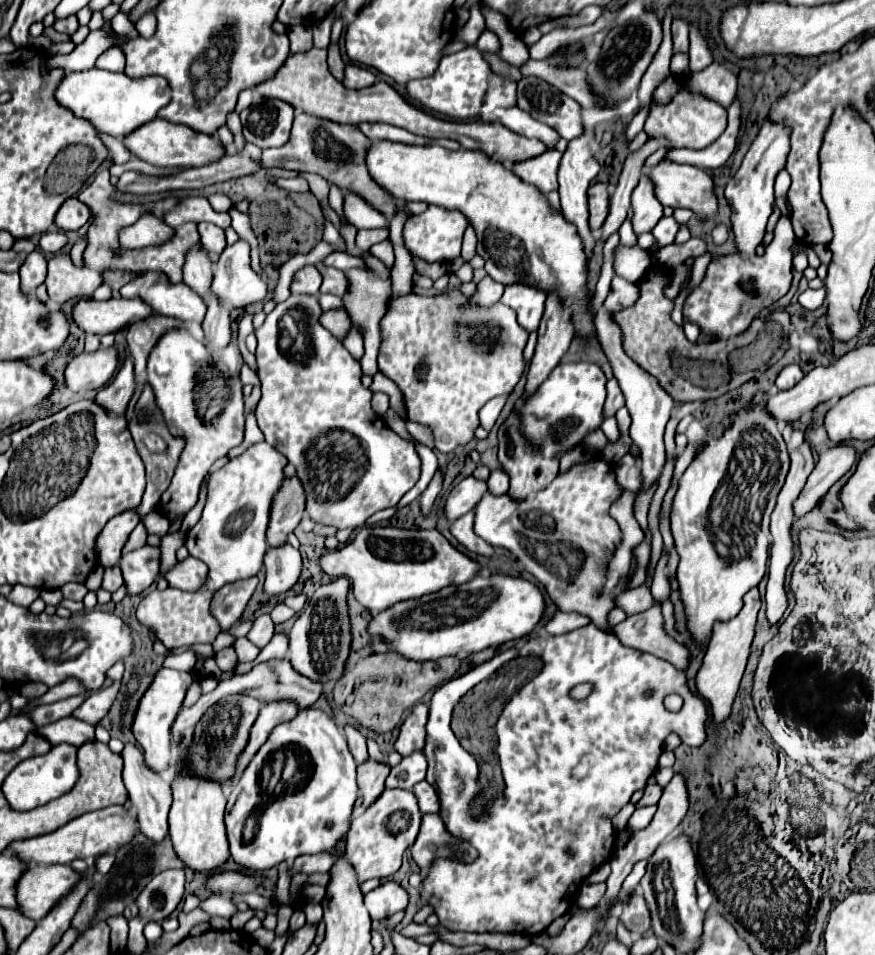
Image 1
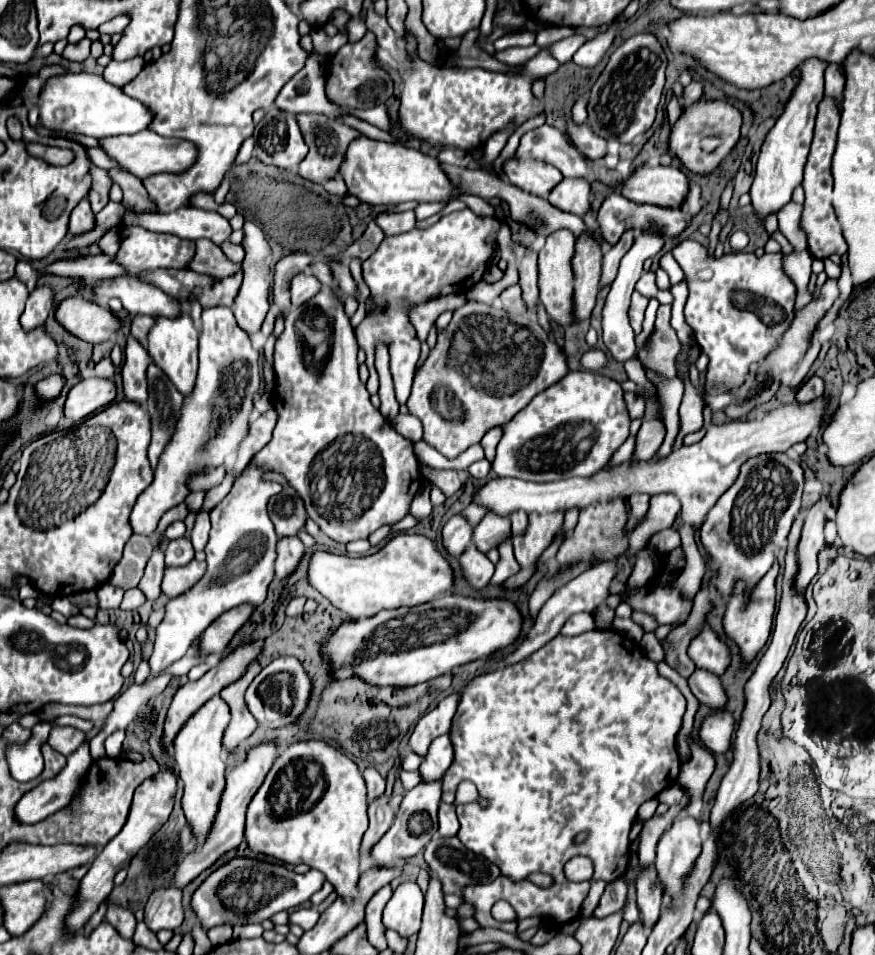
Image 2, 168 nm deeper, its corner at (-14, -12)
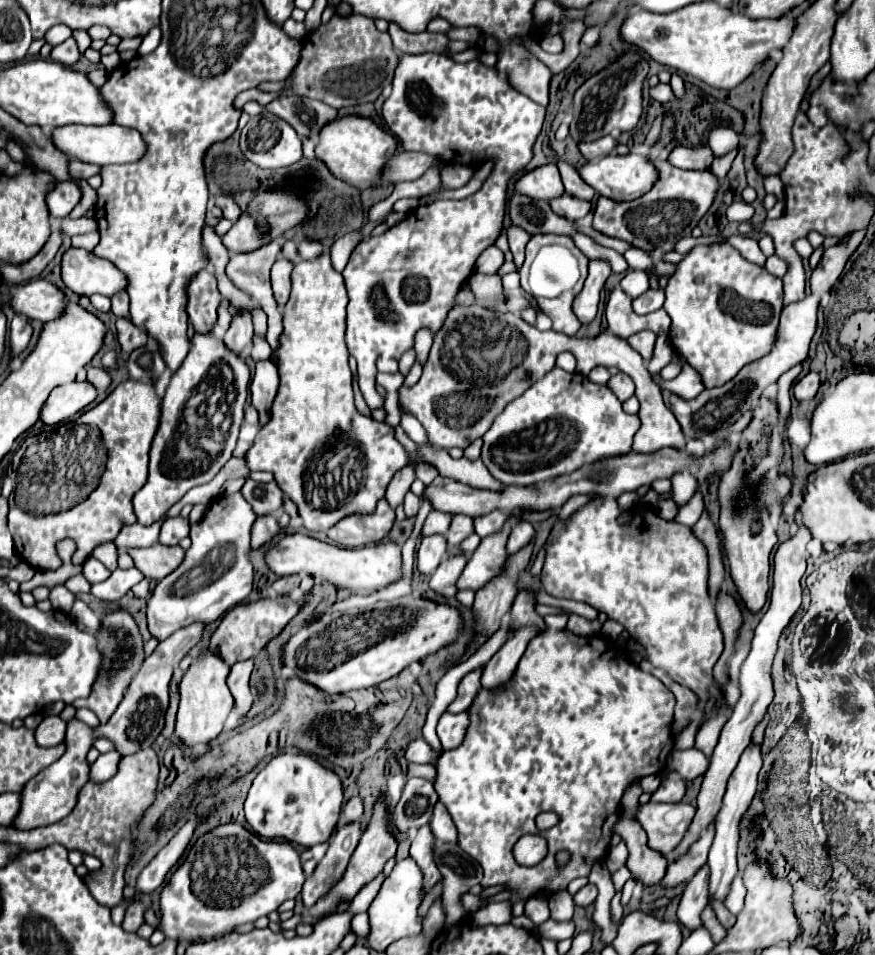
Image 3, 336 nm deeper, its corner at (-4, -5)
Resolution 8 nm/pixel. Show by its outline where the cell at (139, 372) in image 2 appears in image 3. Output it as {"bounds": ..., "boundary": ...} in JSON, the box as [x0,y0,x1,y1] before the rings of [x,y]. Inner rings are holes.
{"bounds":[117,319,149,359],"boundary":[[[117,319],[117,339],[121,345],[121,355],[123,359],[127,359],[127,355],[137,349],[137,345],[145,345],[145,341],[149,339],[149,335],[145,333],[145,329],[137,327],[131,323],[131,319]]]}

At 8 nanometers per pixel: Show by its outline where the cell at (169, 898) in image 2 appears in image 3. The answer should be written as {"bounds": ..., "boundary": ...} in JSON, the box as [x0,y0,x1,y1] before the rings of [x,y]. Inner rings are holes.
{"bounds":[121,901,147,933],"boundary":[[[143,901],[133,903],[133,905],[129,905],[129,907],[127,907],[125,917],[123,917],[123,923],[121,923],[123,931],[133,933],[133,931],[137,931],[137,929],[139,929],[139,925],[143,923],[143,913],[145,913],[145,907],[147,907],[147,905],[145,905]]]}

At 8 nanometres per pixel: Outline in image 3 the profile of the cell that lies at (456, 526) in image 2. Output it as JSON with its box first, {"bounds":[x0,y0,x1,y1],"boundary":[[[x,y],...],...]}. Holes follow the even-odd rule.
{"bounds":[415,535,447,575],"boundary":[[[443,535],[423,537],[421,547],[417,551],[417,557],[415,557],[419,573],[431,575],[439,567],[441,559],[445,557],[445,553],[447,553],[447,541],[445,541]]]}

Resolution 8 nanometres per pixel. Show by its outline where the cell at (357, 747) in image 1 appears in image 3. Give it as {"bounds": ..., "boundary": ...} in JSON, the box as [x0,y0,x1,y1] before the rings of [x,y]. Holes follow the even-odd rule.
{"bounds":[343,797,363,823],"boundary":[[[353,797],[353,799],[345,805],[345,809],[343,809],[343,819],[345,819],[345,823],[355,823],[361,815],[363,815],[361,797]]]}

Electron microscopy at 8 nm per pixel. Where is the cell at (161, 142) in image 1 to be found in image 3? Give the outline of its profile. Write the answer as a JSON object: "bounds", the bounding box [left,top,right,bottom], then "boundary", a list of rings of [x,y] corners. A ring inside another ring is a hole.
{"bounds":[51,125,145,165],"boundary":[[[63,125],[55,127],[51,131],[51,141],[53,145],[65,153],[67,157],[79,159],[83,163],[93,163],[93,165],[113,165],[113,163],[133,163],[141,153],[145,153],[145,143],[141,141],[141,135],[137,129],[131,127],[121,127],[121,125]]]}

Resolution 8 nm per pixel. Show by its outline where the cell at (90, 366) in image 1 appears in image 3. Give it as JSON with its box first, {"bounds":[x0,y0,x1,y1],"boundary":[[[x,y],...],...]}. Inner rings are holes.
{"bounds":[39,381,97,425],"boundary":[[[73,381],[69,385],[55,387],[49,399],[45,401],[45,405],[41,407],[39,419],[45,425],[57,425],[81,413],[95,397],[97,397],[97,391],[93,389],[93,385],[89,385],[89,381],[85,383]]]}

